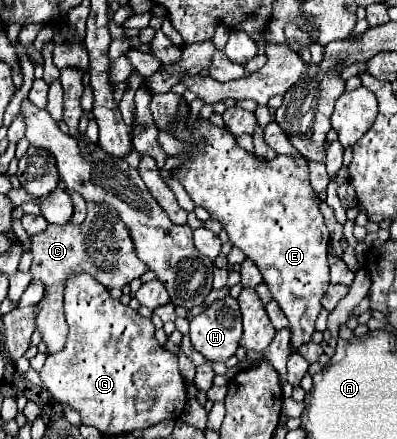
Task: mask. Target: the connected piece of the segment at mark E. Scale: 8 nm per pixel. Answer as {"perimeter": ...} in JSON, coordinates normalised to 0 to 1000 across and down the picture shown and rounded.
{"perimeter":[[[456,226],[441,276],[421,294],[421,303],[431,303],[446,321],[476,330],[476,367],[446,376],[436,385],[436,399],[456,412],[486,462],[516,472],[531,499],[562,513],[582,554],[602,563],[652,608],[688,681],[703,690],[718,722],[728,727],[733,800],[748,800],[748,790],[783,777],[783,763],[793,754],[793,727],[809,708],[809,677],[829,654],[829,526],[804,481],[804,444],[778,421],[778,367],[768,358],[733,353],[698,353],[683,367],[647,362],[637,349],[607,339],[572,294],[531,285],[526,271],[496,267],[481,294],[471,289],[471,280],[476,239],[466,226]]]}

